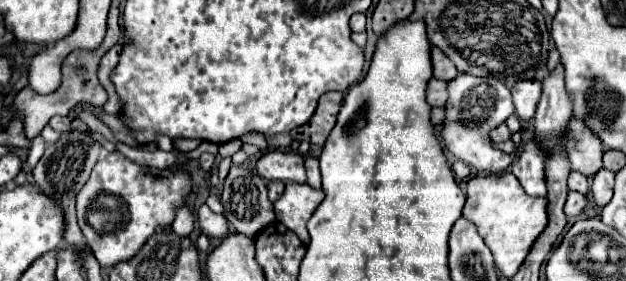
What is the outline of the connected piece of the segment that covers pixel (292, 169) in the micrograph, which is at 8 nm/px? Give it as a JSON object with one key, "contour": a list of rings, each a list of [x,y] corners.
{"contour":[[[269,151],[257,161],[257,173],[267,179],[281,179],[281,181],[297,181],[305,183],[305,157],[299,153],[285,153],[285,151]]]}

